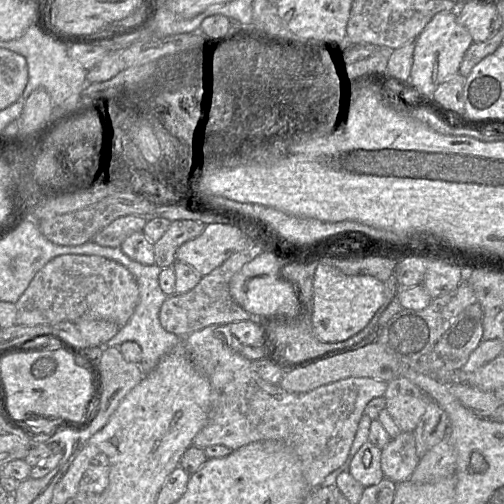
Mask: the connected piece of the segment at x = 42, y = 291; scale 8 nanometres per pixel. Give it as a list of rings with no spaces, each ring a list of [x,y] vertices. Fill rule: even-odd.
[[[60,255],[40,269],[15,303],[16,325],[51,325],[62,321],[107,320],[122,328],[139,302],[139,287],[123,265],[96,255]]]

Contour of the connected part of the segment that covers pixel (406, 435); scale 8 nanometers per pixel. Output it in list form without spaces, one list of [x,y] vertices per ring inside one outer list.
[[[401,431],[381,449],[381,469],[395,483],[411,476],[420,461],[413,432]]]

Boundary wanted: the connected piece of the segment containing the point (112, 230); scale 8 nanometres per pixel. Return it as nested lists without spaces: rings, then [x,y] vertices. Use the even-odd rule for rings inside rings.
[[[136,215],[119,217],[96,233],[92,242],[104,246],[117,248],[134,232],[142,231],[148,218]]]

